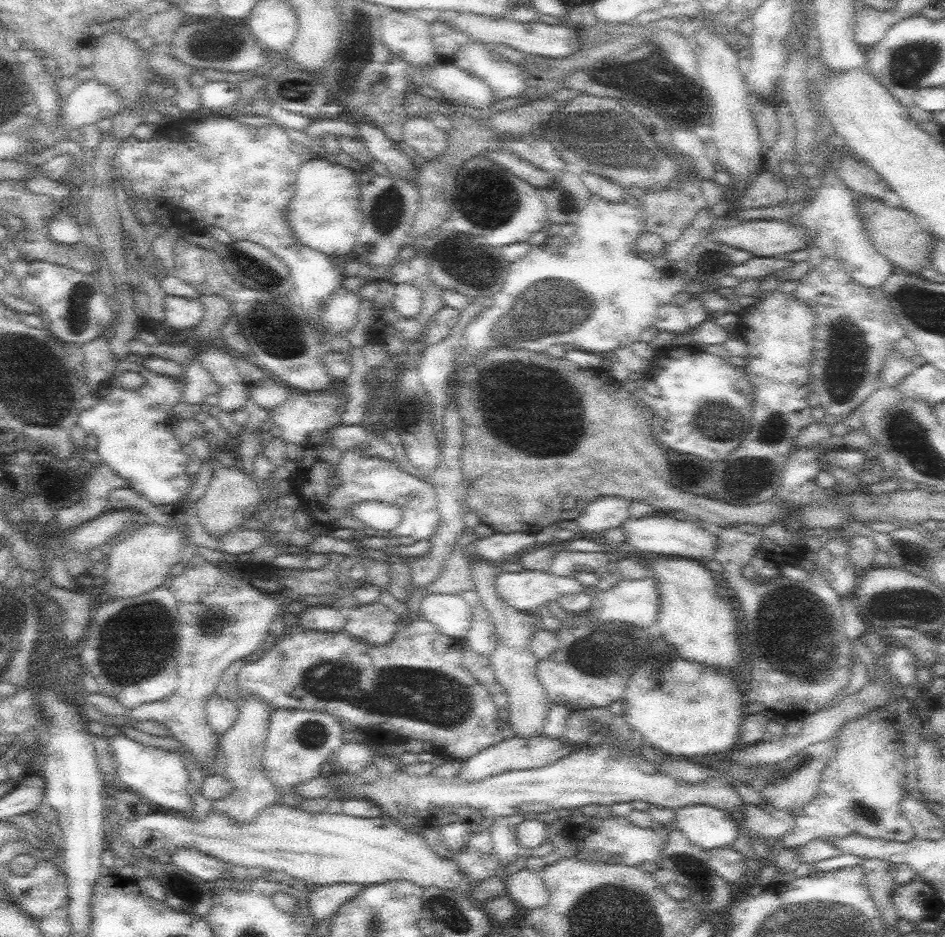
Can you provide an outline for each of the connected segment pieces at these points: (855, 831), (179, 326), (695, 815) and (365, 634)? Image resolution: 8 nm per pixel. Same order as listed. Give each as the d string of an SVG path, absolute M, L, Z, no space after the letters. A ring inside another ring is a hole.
M890 706L880 707L838 729L836 754L822 771L818 794L795 816L795 828L783 836L785 849L811 840L852 835L896 842L915 838L915 828L901 813L901 800L912 778L912 764L905 755L910 739L894 725L894 712ZM882 764L884 770L878 770Z
M166 295L165 320L162 323L168 324L176 330L195 329L204 315L205 306L200 299Z
M693 804L679 808L676 826L704 850L732 846L740 829L728 811L707 804Z
M380 600L348 606L347 613L345 629L357 639L373 645L389 643L399 625L400 618Z

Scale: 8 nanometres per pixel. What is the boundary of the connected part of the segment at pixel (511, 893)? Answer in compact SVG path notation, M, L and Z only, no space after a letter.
M524 868L504 881L509 898L520 907L532 911L548 905L550 894L538 871Z

